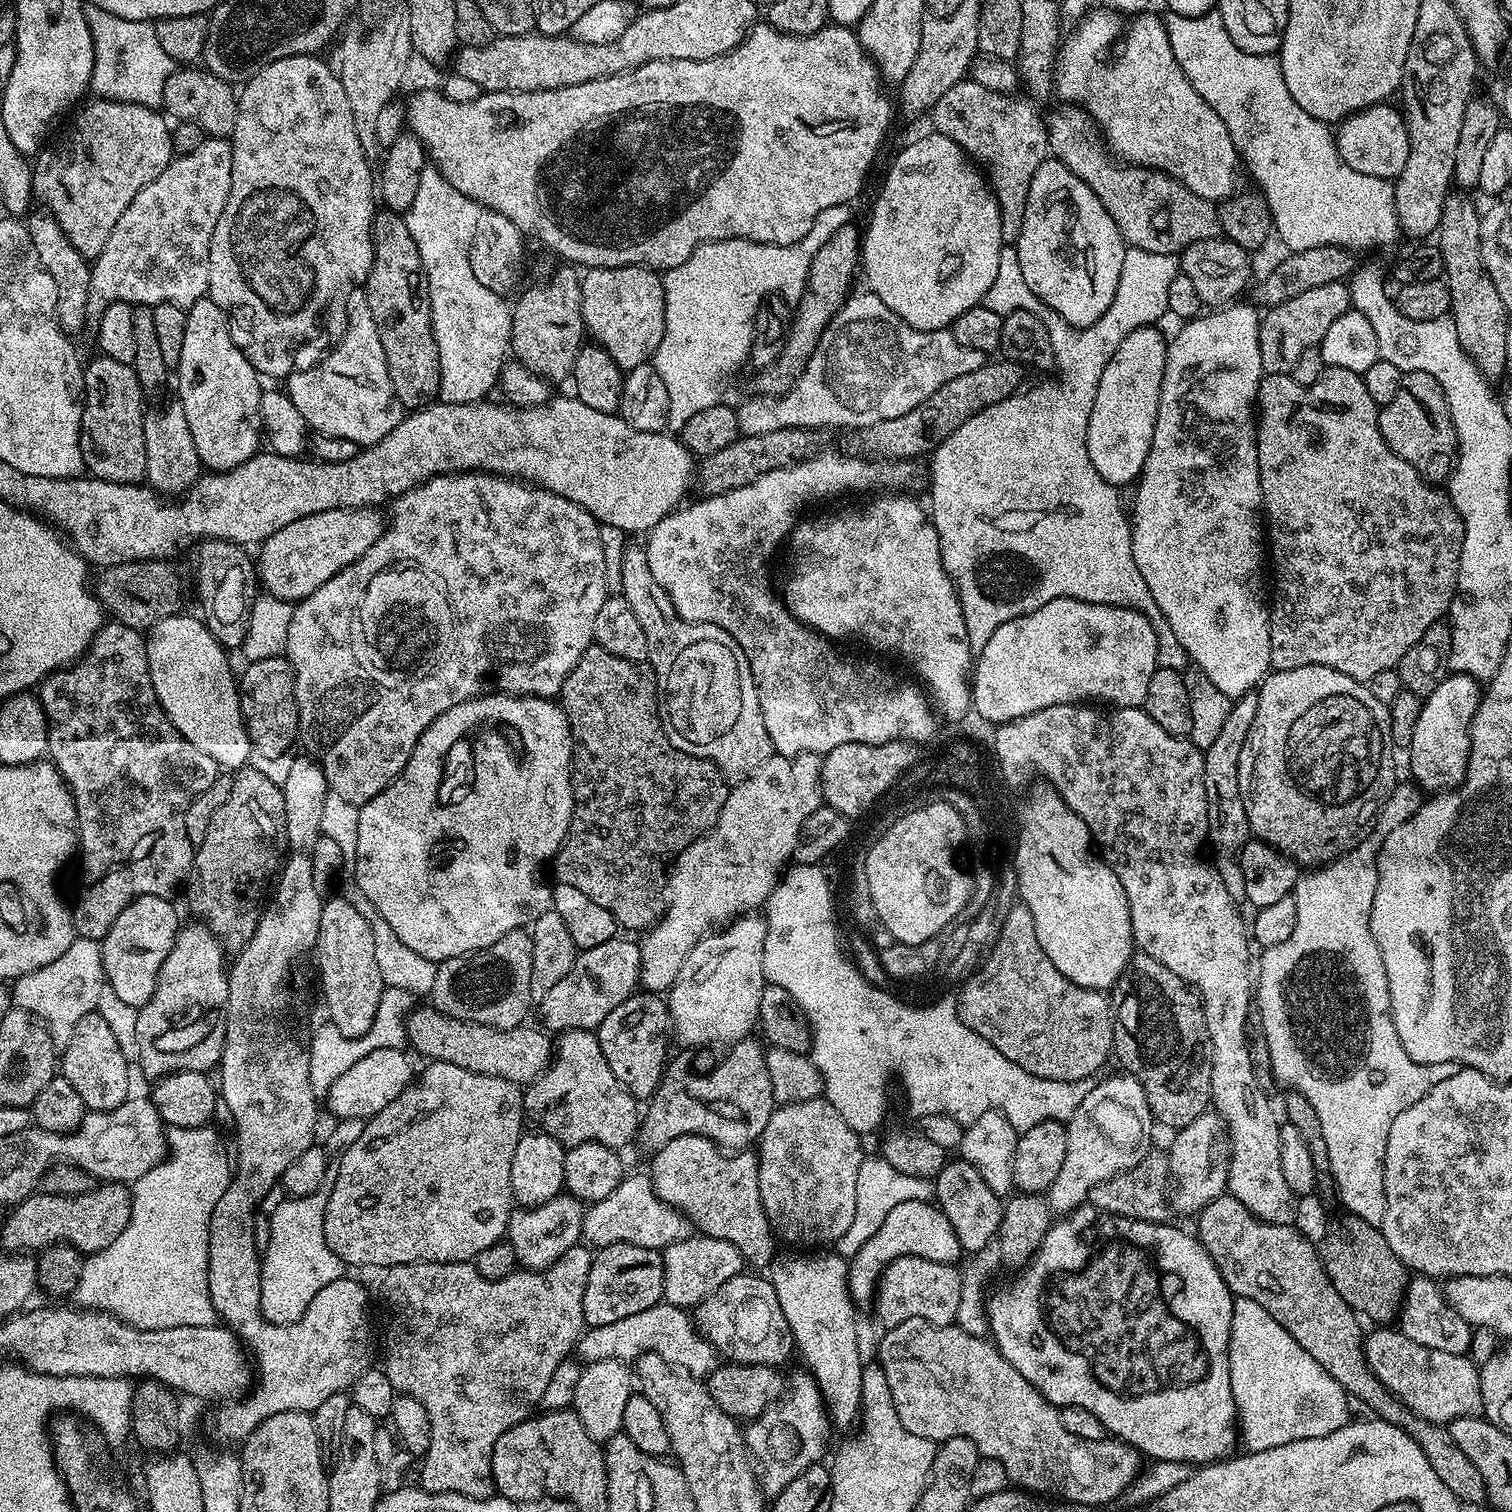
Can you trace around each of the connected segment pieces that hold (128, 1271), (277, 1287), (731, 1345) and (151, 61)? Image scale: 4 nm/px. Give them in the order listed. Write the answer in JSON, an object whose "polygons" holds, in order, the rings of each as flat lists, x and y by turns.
{"polygons":[[[205,1126,202,1128,168,1128,166,1139,171,1152,161,1164,154,1166,136,1180,132,1186,132,1204,131,1218,126,1229,118,1236,108,1247,102,1251,91,1253,81,1265,80,1278,76,1283,74,1300,77,1305,91,1311,108,1312,119,1320,138,1329,156,1330,156,1329,173,1329,174,1326,202,1326,215,1323,217,1319,216,1311,213,1308,213,1302,210,1301,209,1294,209,1222,210,1214,214,1212,214,1207,218,1204,218,1199,226,1190,226,1186,232,1181,233,1165,230,1163,230,1152,224,1149,224,1144,220,1141,220,1136,215,1132,215,1127]],[[323,1195,298,1196,284,1198,284,1201,270,1212,270,1242,262,1249,260,1261,260,1309,272,1324,293,1324,306,1314,306,1306,314,1302,314,1294,322,1290,322,1286,330,1286,330,1282,341,1279,345,1275,345,1265,330,1250,324,1237,324,1201]],[[741,1274,722,1282,714,1294,696,1305,694,1324,721,1357,738,1364,761,1364,776,1368,794,1356,790,1322,782,1314,778,1294,764,1274]],[[91,2,83,5,90,38,94,42,94,70,90,92,101,100,130,102,138,106,159,109,164,103,166,78,174,71,174,62,158,43,155,23,127,20,102,10]]]}

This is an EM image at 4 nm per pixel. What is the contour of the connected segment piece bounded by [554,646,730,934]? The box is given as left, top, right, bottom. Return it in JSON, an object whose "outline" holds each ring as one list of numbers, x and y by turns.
{"outline":[[599,646,587,648,582,658,578,658,574,670,566,674,566,682,562,682,560,687,558,703,560,709,568,716,568,725,572,731,572,817,566,838,560,843,560,849,556,851,554,857,557,876,555,879,566,886,578,886,578,890,582,890,582,894,589,896,591,901,598,902,598,906,602,906,605,910,610,910,610,914,621,929,629,928,630,931,636,932,632,934,643,933,662,915,662,901,666,896,666,877,672,861,679,852,686,850,686,846,690,846,690,842,694,842,715,826,728,797,730,785,714,762,698,758,694,754,686,754,670,742,670,738,664,733,664,724,660,721,661,710,656,678,652,675,651,667,643,663,618,658]]}

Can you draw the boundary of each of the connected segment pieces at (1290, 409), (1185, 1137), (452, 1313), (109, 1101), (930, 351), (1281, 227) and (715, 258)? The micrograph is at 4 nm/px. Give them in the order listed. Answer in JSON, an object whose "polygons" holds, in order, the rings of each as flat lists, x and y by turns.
{"polygons":[[[1328,368,1318,382,1302,386,1291,374,1268,374,1260,381,1258,393,1258,423,1256,424,1256,461,1260,471,1260,498,1266,517,1266,548,1270,553,1270,576,1276,579,1276,589,1270,592,1270,662,1275,671,1298,670,1298,666,1330,666,1350,678,1367,682,1382,670,1396,668,1402,654,1448,615,1448,607,1456,593,1458,570,1462,558,1464,523,1443,487,1423,480,1394,450,1380,433,1380,414,1374,398,1366,391,1363,375,1359,372]],[[1214,1110,1203,1112,1194,1122,1179,1129,1172,1140,1172,1149,1166,1152,1169,1165,1184,1164,1184,1181,1181,1182,1180,1197,1175,1197,1174,1204,1184,1212,1199,1213,1214,1198,1225,1195,1228,1186,1228,1167,1230,1166,1230,1151,1228,1134,1224,1120]],[[577,1246,566,1250,558,1262,549,1268,539,1270,515,1270,508,1277,497,1280,484,1280,482,1274,476,1269,475,1263,463,1264,395,1264,393,1268,383,1273,384,1281,380,1284,380,1324,384,1327,384,1361,382,1367,386,1378,390,1378,390,1386,397,1393,418,1398,422,1406,426,1406,426,1414,430,1414,430,1450,422,1458,422,1467,418,1472,419,1487,427,1492,453,1492,470,1498,487,1500,493,1495,492,1483,492,1455,494,1442,510,1430,518,1422,533,1415,534,1409,539,1405,542,1394,546,1394,546,1385,550,1378,554,1378,554,1370,563,1360,573,1355,581,1332,585,1331,584,1311,582,1310,582,1294,586,1294,586,1278,590,1278,593,1249,588,1246]],[[99,1012,86,1014,86,1018,74,1026,74,1036,62,1050,62,1075,70,1082,70,1086,74,1086,74,1090,78,1090,85,1109,105,1112,129,1099,128,1068,130,1062,122,1050,118,1050,118,1042,110,1026,106,1026]],[[871,290,863,291,853,291,844,301,843,306,834,314,834,318,828,324,828,329,822,334,800,377,792,383,790,391,772,399,756,398,760,400,744,400,741,404,735,405,738,414,738,426,743,435,770,434,774,430,786,430,787,428,814,428,817,430,825,430,824,428,852,428,851,430,871,428,874,422,886,422,890,418,902,418,902,414,910,414,910,410,914,410,914,406,926,402,926,398,930,398,930,394,934,394,940,387,946,386,946,382,950,382,950,378,958,378,958,374,970,374,970,370,978,370,986,363,986,353,982,350,964,348,952,337,951,331,942,328,933,332,918,330,914,326,902,322,902,318,898,318,898,314,894,314,894,310,890,310,890,306,886,306,886,302,882,302,882,298,878,298]],[[1216,10,1201,16,1177,16,1172,14,1167,17,1166,25,1170,50,1174,50,1174,58,1178,58,1178,66,1182,66,1182,70,1186,74,1186,78,1190,78,1194,90,1198,90,1198,94,1211,106,1214,114,1218,114,1218,118,1222,118,1222,122,1226,122,1226,130,1234,142,1239,159,1243,163,1244,160,1248,163,1248,168,1252,171,1253,178,1256,179,1257,185,1255,184,1255,187,1268,200,1268,205,1272,211,1272,227,1275,235,1277,237,1280,235,1280,240,1288,247,1287,251,1289,253,1310,250,1314,246,1322,246,1323,244,1337,244,1338,247,1349,250,1380,248,1383,244,1390,243,1395,236,1398,236,1400,223,1396,217,1396,203,1394,202,1395,183,1382,178,1374,178,1374,174,1358,174,1358,170,1350,170,1350,166,1346,166,1346,162,1342,162,1342,158,1336,149,1336,137,1333,129,1325,121,1306,114,1306,110,1302,110,1302,106,1298,106,1298,102,1294,102,1294,98,1290,98,1290,90,1286,87,1286,78,1282,74,1282,66,1275,55,1259,56,1258,54,1243,52,1234,42,1234,38,1230,38,1220,13]],[[849,205,830,206,814,218,814,226,806,230,806,238,798,238,790,246,759,244,753,240,711,240,708,244,698,246,682,266,674,266,663,273,664,329,662,342,650,361,658,370,658,378,666,382,666,394,670,397,668,411,668,428,678,430,694,414,710,406,721,403,720,383,735,374,736,368,749,363,748,355,754,338,756,311,767,296,781,296,789,302,799,302,808,290,808,275,812,269,814,256,842,226,853,223,853,209]]]}

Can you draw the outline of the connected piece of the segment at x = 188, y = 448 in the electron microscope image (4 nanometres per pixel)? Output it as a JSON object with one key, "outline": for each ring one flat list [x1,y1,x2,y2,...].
{"outline":[[172,402,165,408,156,408,147,413,144,418,144,433,146,434,146,480,151,487,161,494,183,494,191,488,192,483,202,474,202,465,198,458,198,450,194,446,194,437,190,434,190,426,186,426,186,414,178,402]]}

